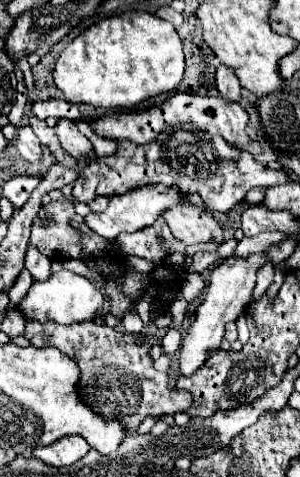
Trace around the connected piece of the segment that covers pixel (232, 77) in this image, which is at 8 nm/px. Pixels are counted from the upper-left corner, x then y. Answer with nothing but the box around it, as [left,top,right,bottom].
[216,66,244,102]

